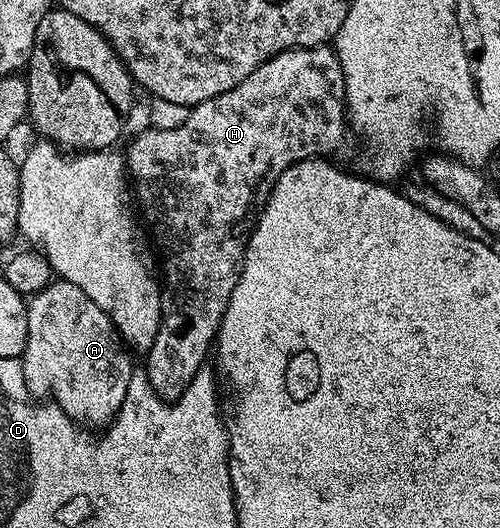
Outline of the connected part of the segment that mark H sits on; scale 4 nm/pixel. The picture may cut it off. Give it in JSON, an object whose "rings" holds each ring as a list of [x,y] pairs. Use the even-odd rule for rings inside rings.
{"rings":[[[316,45],[313,49],[287,49],[278,55],[274,55],[269,61],[263,61],[253,73],[246,75],[246,79],[242,79],[242,83],[238,83],[238,87],[230,87],[230,91],[226,91],[214,99],[206,99],[202,103],[191,106],[186,123],[182,123],[182,127],[174,127],[173,129],[145,127],[129,143],[128,151],[126,150],[127,172],[134,182],[135,196],[138,198],[140,205],[141,203],[156,205],[156,210],[152,213],[150,233],[154,238],[159,260],[162,262],[161,323],[153,345],[146,352],[146,358],[148,358],[146,372],[148,381],[154,387],[154,391],[164,400],[175,401],[176,398],[181,397],[186,391],[186,387],[190,387],[196,372],[205,364],[204,356],[207,353],[209,356],[210,350],[213,348],[216,332],[220,329],[228,300],[236,286],[240,262],[244,260],[246,239],[252,233],[252,228],[256,226],[258,207],[263,207],[268,202],[268,196],[272,194],[272,188],[278,179],[278,175],[282,171],[286,171],[286,167],[290,167],[302,159],[328,155],[331,149],[336,149],[343,143],[344,129],[346,133],[346,106],[344,104],[342,67],[336,57],[335,48],[328,45]]]}

